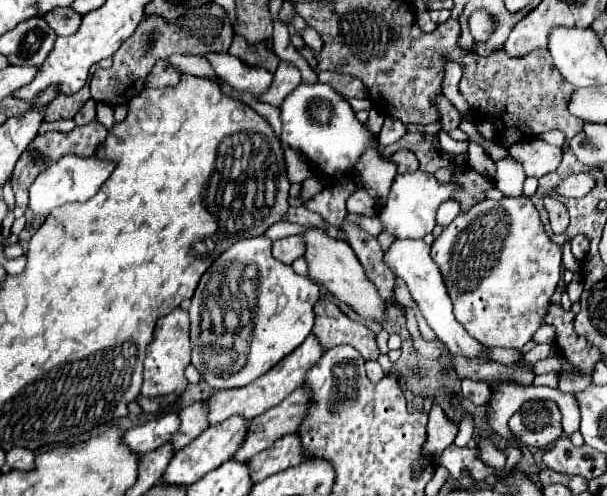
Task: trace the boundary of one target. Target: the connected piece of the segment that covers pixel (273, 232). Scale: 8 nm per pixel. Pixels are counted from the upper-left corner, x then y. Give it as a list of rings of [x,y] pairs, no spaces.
[[[278,222],[278,224],[270,226],[270,228],[264,232],[264,236],[274,242],[274,240],[278,240],[278,238],[282,238],[282,236],[300,234],[300,232],[304,232],[304,230],[306,230],[306,226],[298,226],[298,224],[290,224],[290,222]]]

